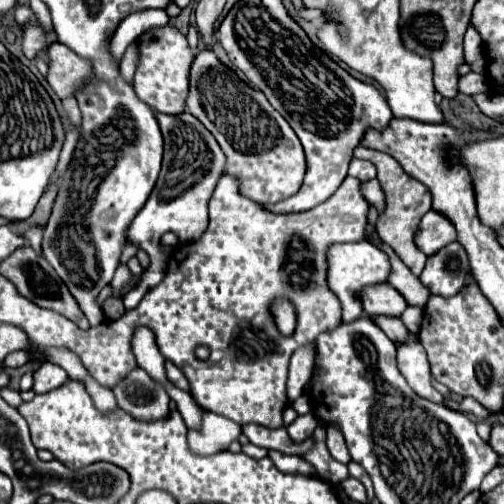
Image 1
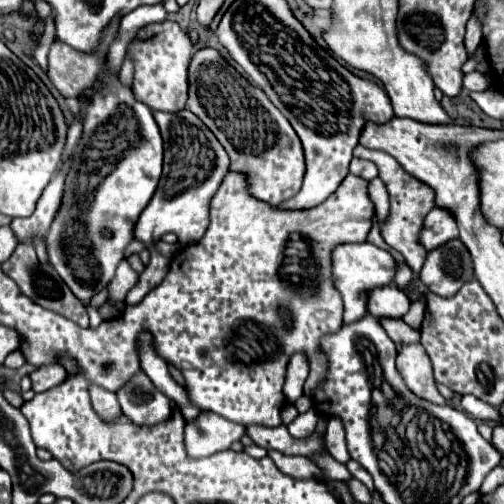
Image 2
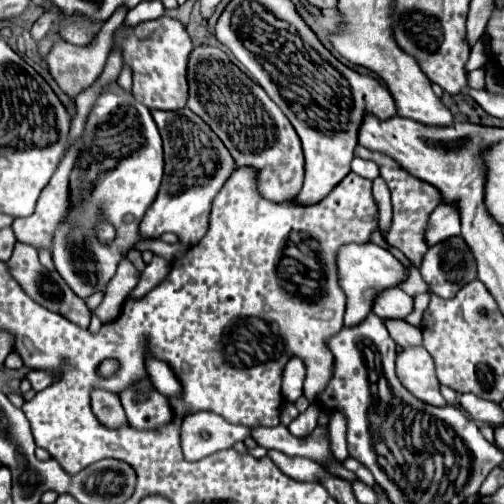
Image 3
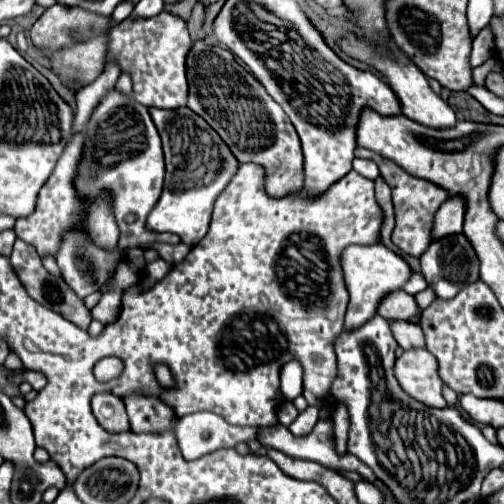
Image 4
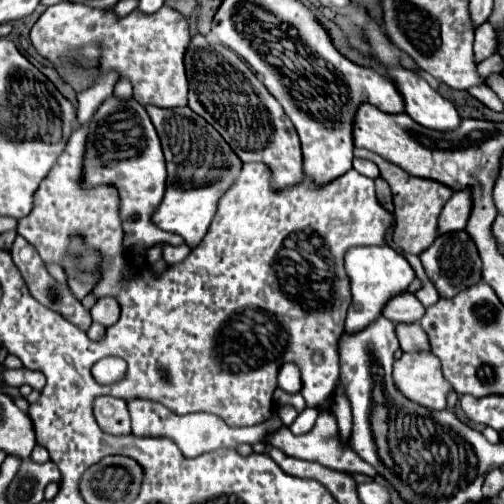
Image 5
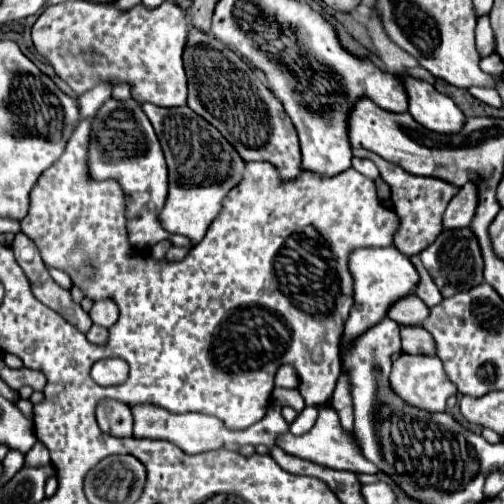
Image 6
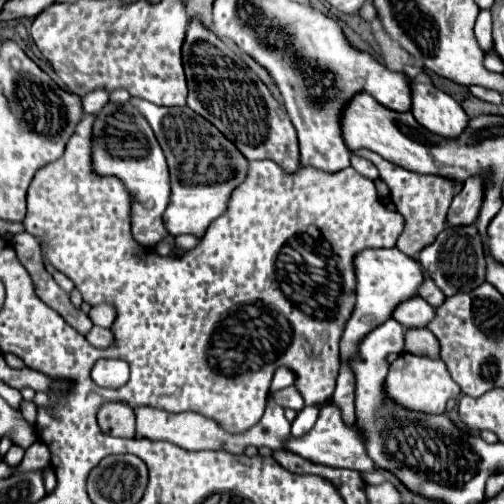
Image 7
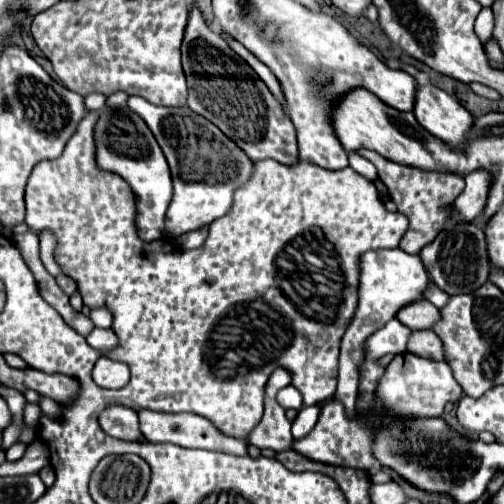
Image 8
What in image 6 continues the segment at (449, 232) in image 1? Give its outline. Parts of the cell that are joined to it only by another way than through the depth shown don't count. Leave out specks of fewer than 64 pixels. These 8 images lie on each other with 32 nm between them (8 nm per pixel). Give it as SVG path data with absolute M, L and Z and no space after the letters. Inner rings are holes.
M476 180L466 182L462 190L450 200L444 214L444 228L464 228L472 222L478 206L478 186Z

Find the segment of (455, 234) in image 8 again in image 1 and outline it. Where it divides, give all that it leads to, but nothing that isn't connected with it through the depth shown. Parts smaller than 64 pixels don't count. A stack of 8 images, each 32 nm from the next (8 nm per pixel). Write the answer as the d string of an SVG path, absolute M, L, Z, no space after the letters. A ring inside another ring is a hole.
M450 242L428 256L420 282L438 296L454 296L470 276L470 260L460 242Z

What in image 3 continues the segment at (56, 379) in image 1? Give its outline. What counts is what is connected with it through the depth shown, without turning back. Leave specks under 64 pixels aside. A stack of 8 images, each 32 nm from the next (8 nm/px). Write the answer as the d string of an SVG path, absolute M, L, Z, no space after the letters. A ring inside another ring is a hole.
M32 370L32 372L28 372L28 374L26 374L26 378L28 378L28 382L32 384L32 388L34 388L36 392L44 390L44 388L52 382L50 374L48 374L48 372L44 372L44 370Z

